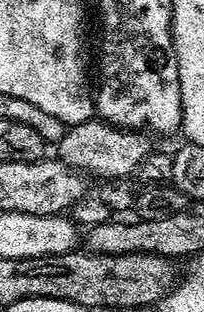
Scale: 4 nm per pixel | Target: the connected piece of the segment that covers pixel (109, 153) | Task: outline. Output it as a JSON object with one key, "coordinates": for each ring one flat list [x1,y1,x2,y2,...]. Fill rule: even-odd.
{"coordinates":[[102,120,82,122,64,129,63,139,57,144,58,161,84,175,96,174,96,179,131,178,137,164,153,152,153,146,146,133,138,130,123,130,120,126,111,126]]}

